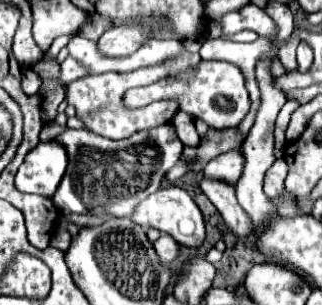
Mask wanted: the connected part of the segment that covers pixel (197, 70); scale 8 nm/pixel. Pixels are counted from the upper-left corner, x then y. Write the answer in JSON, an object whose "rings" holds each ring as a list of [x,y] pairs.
{"rings":[[[201,60],[197,66],[187,68],[175,78],[163,78],[145,88],[133,88],[125,94],[125,106],[129,108],[145,106],[155,100],[177,100],[181,110],[189,112],[195,118],[203,118],[209,124],[209,128],[215,130],[239,126],[251,108],[243,72],[231,62],[215,62],[215,60],[213,62]]]}

